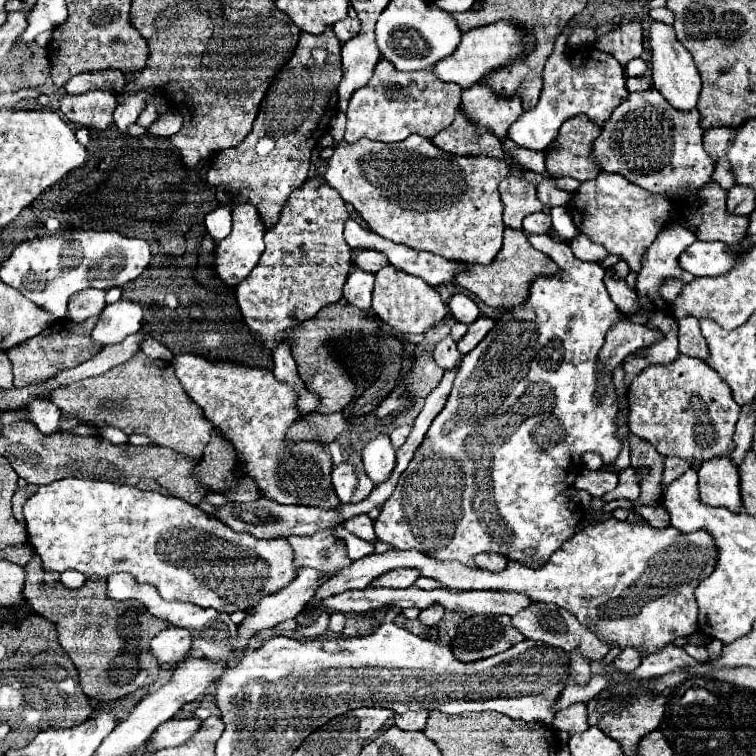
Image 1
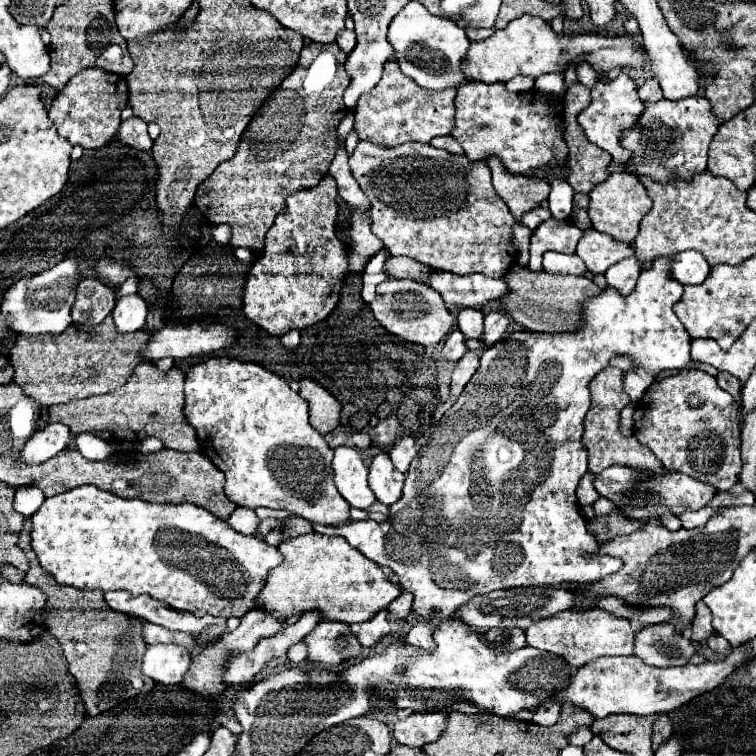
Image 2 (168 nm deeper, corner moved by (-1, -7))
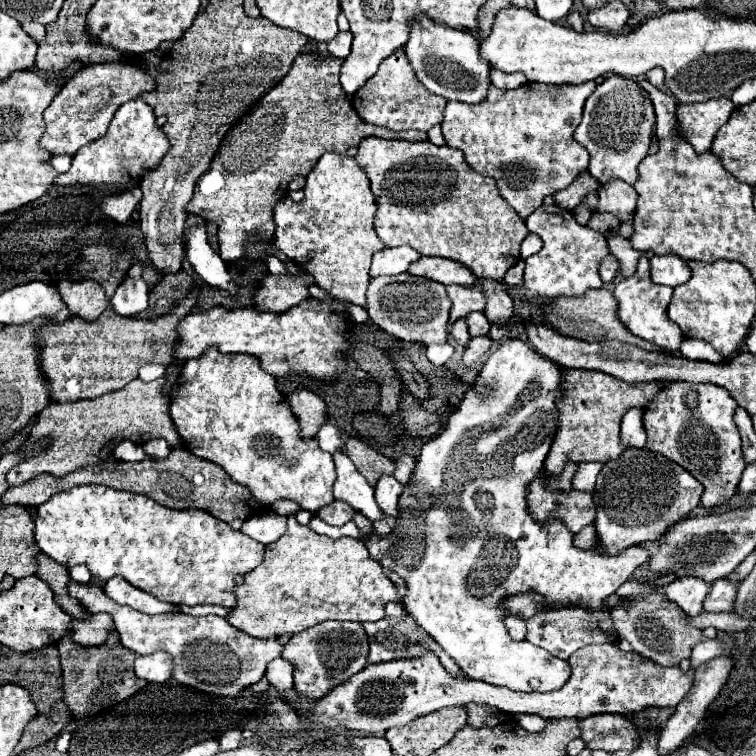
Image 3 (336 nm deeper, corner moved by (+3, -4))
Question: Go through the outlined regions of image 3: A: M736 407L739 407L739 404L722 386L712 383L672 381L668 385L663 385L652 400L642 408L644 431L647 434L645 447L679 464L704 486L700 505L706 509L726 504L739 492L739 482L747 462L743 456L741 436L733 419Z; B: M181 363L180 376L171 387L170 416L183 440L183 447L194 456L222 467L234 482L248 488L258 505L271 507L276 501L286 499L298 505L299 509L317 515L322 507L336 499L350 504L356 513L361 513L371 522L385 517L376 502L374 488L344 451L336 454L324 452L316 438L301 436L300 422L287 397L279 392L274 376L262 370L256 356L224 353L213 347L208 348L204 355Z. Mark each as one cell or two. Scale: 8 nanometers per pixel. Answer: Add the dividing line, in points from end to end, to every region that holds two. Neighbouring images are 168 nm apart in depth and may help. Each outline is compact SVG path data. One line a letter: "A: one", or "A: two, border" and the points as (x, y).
A: one
B: two, border (333, 454), (332, 461), (336, 475), (332, 485), (334, 498)

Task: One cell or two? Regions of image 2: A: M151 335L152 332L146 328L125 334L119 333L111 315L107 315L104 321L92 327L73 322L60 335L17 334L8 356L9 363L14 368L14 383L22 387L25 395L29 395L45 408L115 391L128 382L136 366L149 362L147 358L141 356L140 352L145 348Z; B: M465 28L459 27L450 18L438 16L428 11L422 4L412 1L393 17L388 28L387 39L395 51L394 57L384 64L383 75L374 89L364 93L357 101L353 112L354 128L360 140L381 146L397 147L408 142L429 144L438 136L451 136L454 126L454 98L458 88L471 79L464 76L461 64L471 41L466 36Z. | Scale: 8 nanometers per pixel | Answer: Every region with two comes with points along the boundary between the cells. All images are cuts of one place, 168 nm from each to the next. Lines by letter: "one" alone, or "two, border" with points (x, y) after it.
A: one
B: two, border (394, 56), (399, 69), (422, 87), (435, 91), (450, 86), (457, 89)

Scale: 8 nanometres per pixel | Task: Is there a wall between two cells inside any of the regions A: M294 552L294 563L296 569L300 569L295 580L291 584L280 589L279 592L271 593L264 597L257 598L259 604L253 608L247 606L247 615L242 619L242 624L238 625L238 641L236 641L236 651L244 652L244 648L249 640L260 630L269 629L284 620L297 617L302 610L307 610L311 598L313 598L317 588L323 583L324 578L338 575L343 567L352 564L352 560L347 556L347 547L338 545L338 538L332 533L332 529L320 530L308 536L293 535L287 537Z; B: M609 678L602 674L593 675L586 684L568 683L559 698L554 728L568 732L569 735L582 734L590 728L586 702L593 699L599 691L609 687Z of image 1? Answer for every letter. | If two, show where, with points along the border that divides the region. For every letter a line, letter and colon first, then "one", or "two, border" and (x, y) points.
A: two, border (300, 569), (303, 566), (310, 566), (315, 568), (323, 578)
B: two, border (585, 703), (577, 701), (557, 710)

